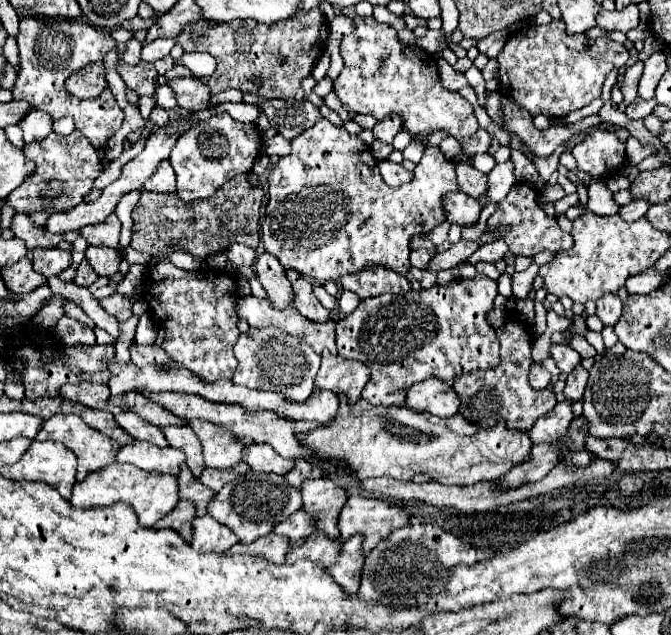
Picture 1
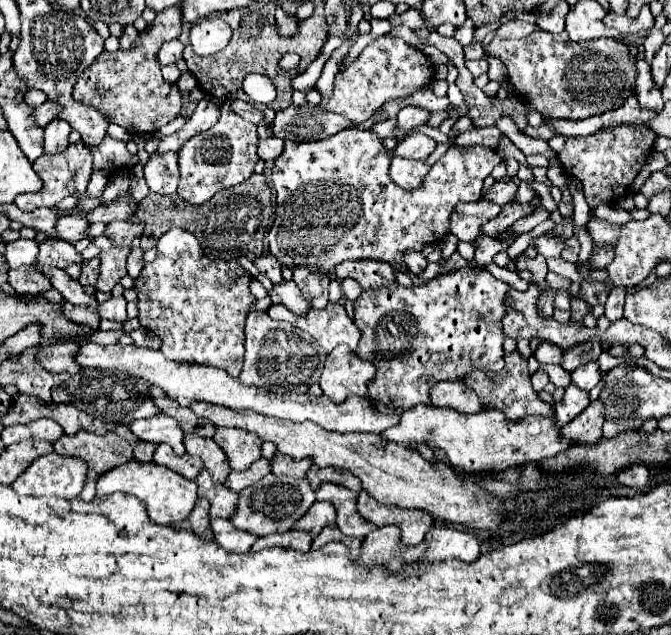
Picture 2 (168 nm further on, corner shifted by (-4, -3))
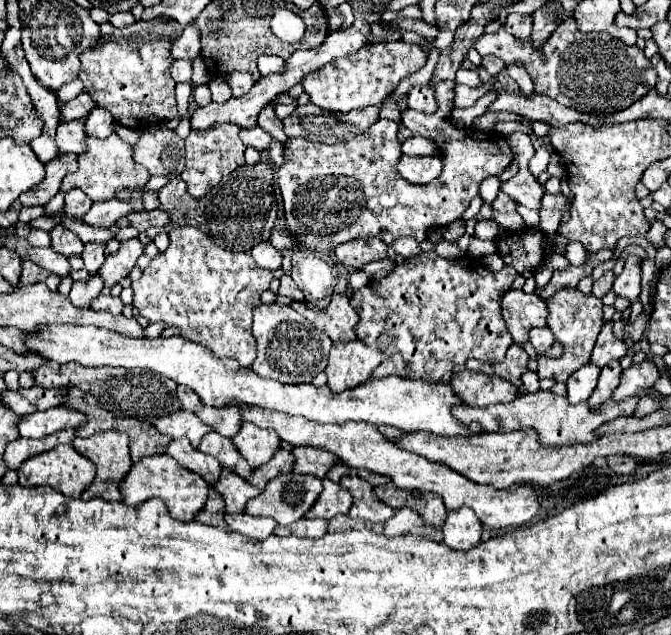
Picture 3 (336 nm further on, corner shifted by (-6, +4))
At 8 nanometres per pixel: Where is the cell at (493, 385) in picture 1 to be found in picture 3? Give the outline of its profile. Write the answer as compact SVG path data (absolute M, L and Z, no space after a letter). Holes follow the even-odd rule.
M514 343L506 351L506 359L502 363L496 363L496 365L486 365L484 363L480 367L480 371L486 373L486 375L496 375L500 379L506 379L506 381L510 381L518 389L518 393L524 393L520 377L522 377L522 373L528 371L528 359L530 359L528 353L520 345Z

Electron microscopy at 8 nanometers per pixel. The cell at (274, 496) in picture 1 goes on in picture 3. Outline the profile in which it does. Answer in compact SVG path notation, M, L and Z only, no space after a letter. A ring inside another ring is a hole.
M282 473L268 481L266 489L246 503L246 513L272 517L278 525L290 525L304 517L322 491L322 481L314 475Z

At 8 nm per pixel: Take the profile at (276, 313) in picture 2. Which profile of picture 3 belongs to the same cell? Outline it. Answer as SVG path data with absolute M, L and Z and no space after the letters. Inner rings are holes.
M332 295L332 301L328 305L328 309L322 309L318 313L310 311L304 303L294 301L292 307L296 311L300 311L304 317L312 319L312 323L316 325L318 331L326 333L332 341L346 341L346 339L356 339L354 327L360 321L358 313L350 307L348 297L346 295Z

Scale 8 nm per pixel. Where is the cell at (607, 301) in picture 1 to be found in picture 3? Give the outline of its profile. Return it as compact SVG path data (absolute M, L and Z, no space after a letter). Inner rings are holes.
M632 255L626 259L626 267L616 277L612 291L618 297L626 297L628 301L636 301L636 297L640 295L640 265L632 263Z

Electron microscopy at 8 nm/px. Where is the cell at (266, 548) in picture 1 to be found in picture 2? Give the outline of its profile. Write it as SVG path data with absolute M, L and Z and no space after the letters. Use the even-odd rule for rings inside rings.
M288 530L284 534L272 534L272 536L264 536L258 538L258 542L252 546L254 552L264 550L264 548L272 548L272 546L284 546L284 548L294 548L294 550L302 550L308 552L312 544L310 534L304 534L302 530Z

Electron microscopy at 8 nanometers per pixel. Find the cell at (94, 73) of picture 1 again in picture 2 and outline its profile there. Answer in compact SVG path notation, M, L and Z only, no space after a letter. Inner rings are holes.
M172 6L156 14L154 24L140 34L138 42L130 50L102 52L92 66L88 66L74 86L74 100L100 110L110 122L122 126L130 134L156 132L182 110L182 94L176 84L168 84L162 78L160 64L156 62L156 52L168 40L180 36L180 8Z

